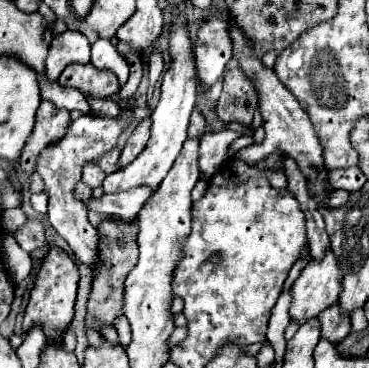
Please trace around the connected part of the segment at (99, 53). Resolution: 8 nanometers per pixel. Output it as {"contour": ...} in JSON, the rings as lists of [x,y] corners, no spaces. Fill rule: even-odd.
{"contour":[[[97,40],[91,46],[91,62],[97,68],[107,68],[115,74],[119,74],[119,84],[125,86],[127,78],[129,78],[129,64],[117,54],[117,50],[113,48],[113,44],[109,40]]]}

